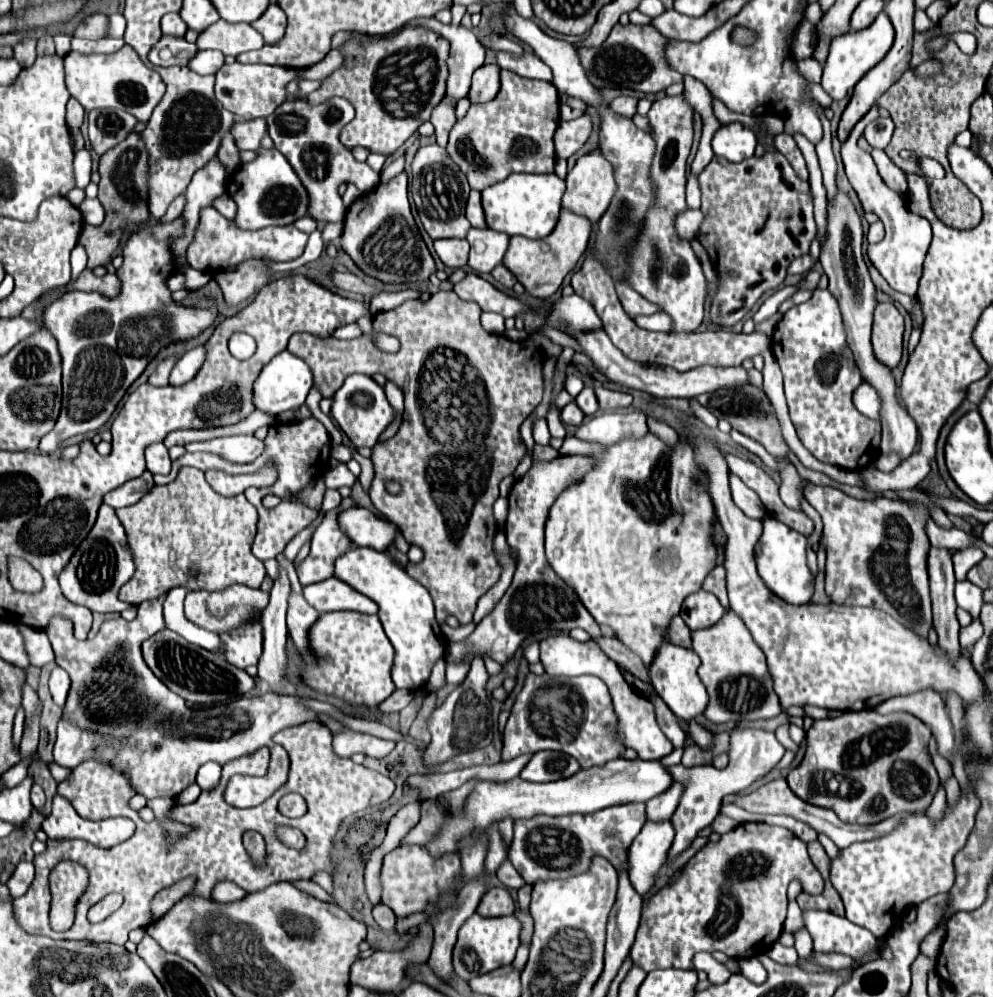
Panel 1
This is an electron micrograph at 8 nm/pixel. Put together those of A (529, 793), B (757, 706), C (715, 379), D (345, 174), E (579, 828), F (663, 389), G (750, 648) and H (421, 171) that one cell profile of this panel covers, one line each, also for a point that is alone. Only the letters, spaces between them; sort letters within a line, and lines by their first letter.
A
B G
C F
D
E
H

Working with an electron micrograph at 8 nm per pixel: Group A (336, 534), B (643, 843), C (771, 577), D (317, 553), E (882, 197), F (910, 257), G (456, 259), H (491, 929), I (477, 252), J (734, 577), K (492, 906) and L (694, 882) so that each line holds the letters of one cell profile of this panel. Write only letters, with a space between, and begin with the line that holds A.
A D
B
C
E F
G
H
I
J
K
L

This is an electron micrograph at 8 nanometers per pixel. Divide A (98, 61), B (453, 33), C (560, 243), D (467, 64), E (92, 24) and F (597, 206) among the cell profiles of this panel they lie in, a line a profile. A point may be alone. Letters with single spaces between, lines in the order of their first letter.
A
B D
C
E
F

